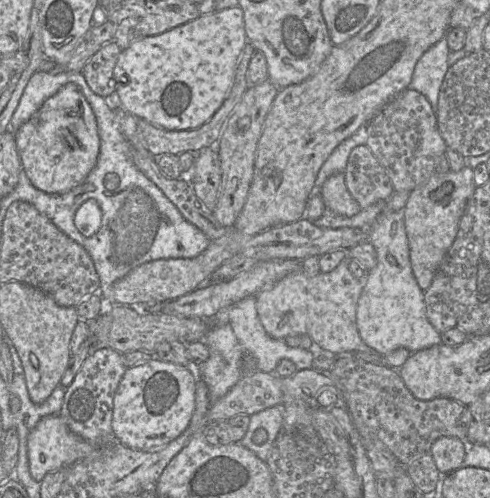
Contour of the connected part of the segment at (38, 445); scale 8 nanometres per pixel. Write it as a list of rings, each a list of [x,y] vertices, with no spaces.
[[[59,415],[43,417],[32,429],[27,439],[29,469],[32,477],[41,482],[44,476],[62,467],[71,467],[89,457],[98,446],[90,444],[68,428],[65,420]]]

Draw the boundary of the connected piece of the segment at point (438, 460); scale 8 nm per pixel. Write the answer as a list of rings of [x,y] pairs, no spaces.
[[[443,436],[433,443],[430,455],[441,475],[446,475],[463,465],[466,449],[464,440]]]

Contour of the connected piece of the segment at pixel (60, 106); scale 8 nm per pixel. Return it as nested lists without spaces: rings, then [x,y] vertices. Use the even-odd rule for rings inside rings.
[[[69,82],[47,99],[16,132],[14,140],[22,169],[31,184],[48,194],[63,194],[81,184],[94,168],[100,137],[93,110],[81,89]]]

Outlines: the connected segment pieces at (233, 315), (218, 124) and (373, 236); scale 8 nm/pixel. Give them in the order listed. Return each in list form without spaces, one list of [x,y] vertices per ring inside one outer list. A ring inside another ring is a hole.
[[[256,296],[247,297],[227,308],[227,324],[228,323],[231,325],[245,353],[250,354],[256,360],[257,370],[259,372],[275,372],[282,359],[291,360],[297,366],[298,370],[312,368],[316,349],[293,348],[287,345],[284,340],[270,337],[258,316]]]
[[[247,40],[240,54],[240,58],[237,63],[232,84],[228,90],[228,93],[223,103],[221,104],[219,109],[214,113],[214,115],[199,128],[188,129],[188,130],[167,130],[159,126],[156,126],[144,119],[138,119],[138,129],[142,141],[145,144],[146,148],[149,150],[149,152],[154,157],[158,157],[163,154],[180,155],[183,152],[197,153],[205,148],[214,147],[217,144],[217,141],[219,140],[221,133],[233,109],[240,102],[245,91],[249,86],[246,79],[246,73],[247,73],[249,62],[255,52],[256,49]]]
[[[397,211],[397,212],[386,212],[382,213],[376,221],[368,228],[368,239],[370,243],[373,245],[373,247],[376,250],[377,253],[377,264],[376,266],[370,270],[366,277],[364,278],[364,287],[363,291],[361,293],[361,296],[358,301],[357,305],[357,313],[356,313],[356,323],[357,323],[357,329],[360,334],[361,339],[363,342],[369,346],[370,348],[374,349],[376,352],[378,352],[380,355],[387,355],[399,348],[406,348],[411,353],[424,350],[427,348],[430,348],[435,345],[439,345],[442,343],[441,333],[438,332],[432,324],[429,322],[427,315],[426,315],[426,304],[425,304],[425,292],[420,288],[420,286],[417,283],[417,280],[413,274],[411,262],[410,262],[410,252],[409,252],[409,243],[407,238],[407,233],[405,229],[405,223],[404,223],[404,213],[403,211]]]

